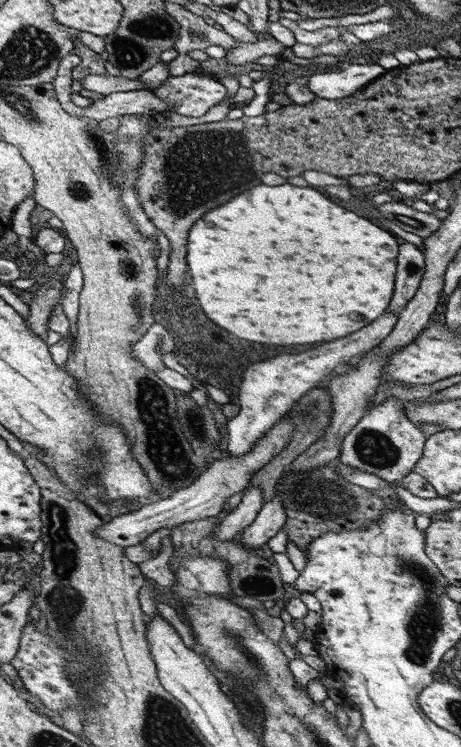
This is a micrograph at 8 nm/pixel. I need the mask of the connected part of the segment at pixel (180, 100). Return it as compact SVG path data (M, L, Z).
M195 70L181 76L169 75L163 82L152 89L155 97L169 103L169 110L199 118L211 106L226 98L223 84L210 72Z

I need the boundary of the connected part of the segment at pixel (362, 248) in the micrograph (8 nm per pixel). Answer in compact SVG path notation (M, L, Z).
M255 186L203 214L187 232L185 262L203 312L237 338L291 346L335 340L367 326L389 304L395 280L395 238L311 188Z

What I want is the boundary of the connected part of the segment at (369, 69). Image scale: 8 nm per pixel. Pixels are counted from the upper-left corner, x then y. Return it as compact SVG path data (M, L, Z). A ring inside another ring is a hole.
M350 63L345 66L345 68L340 68L339 70L331 70L329 72L317 72L311 75L307 75L307 87L309 91L313 91L316 97L325 100L335 100L337 98L345 98L347 95L355 94L359 92L367 82L375 80L380 73L383 72L379 65L377 64L353 64Z

